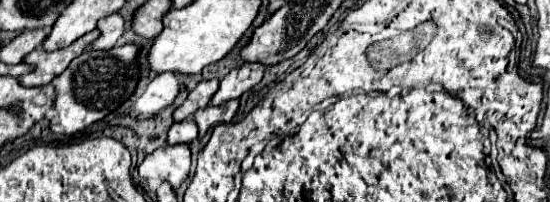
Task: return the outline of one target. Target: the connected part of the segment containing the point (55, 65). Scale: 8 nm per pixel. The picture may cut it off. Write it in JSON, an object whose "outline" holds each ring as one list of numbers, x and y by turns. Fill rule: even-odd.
{"outline":[[97,29,79,37,77,41,73,41,69,47,57,49,57,51,43,51,41,47,37,47,35,51,31,51,29,55,23,57,23,63,33,65,33,71,29,75,21,75,19,83,25,87,37,87,37,85,47,85,53,81,53,77,61,75,67,65,79,57,79,53,83,53,87,49,87,45,97,37]]}

